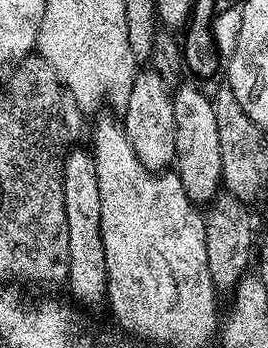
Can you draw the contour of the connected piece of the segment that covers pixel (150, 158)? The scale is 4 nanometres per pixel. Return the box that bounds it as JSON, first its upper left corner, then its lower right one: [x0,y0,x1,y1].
[121,69,175,172]

